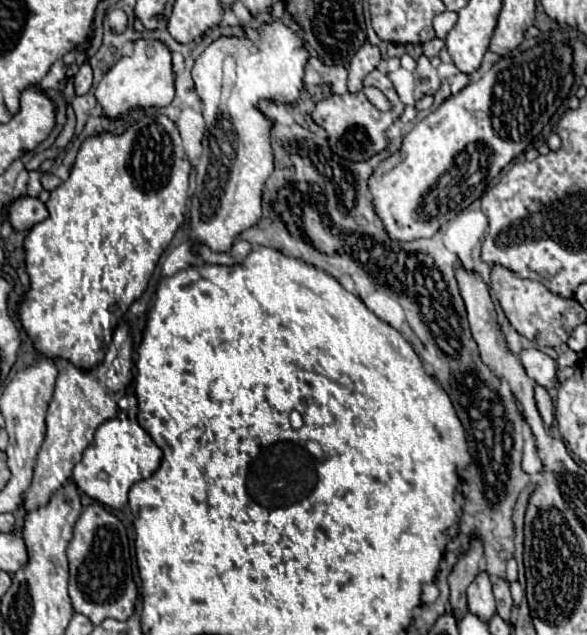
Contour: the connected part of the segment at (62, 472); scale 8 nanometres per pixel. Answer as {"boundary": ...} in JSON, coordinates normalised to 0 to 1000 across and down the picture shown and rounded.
{"boundary":[[[206,512],[193,524],[193,537],[179,556],[179,565],[158,584],[135,584],[128,575],[111,572],[101,575],[97,606],[90,619],[90,631],[80,644],[80,685],[77,698],[63,717],[60,748],[49,770],[39,776],[39,802],[60,805],[83,792],[87,780],[118,761],[121,742],[128,729],[138,726],[145,704],[158,694],[162,676],[182,663],[199,657],[199,631],[213,622],[213,613],[227,594],[227,565],[223,565],[227,540],[220,528],[220,515]]]}

